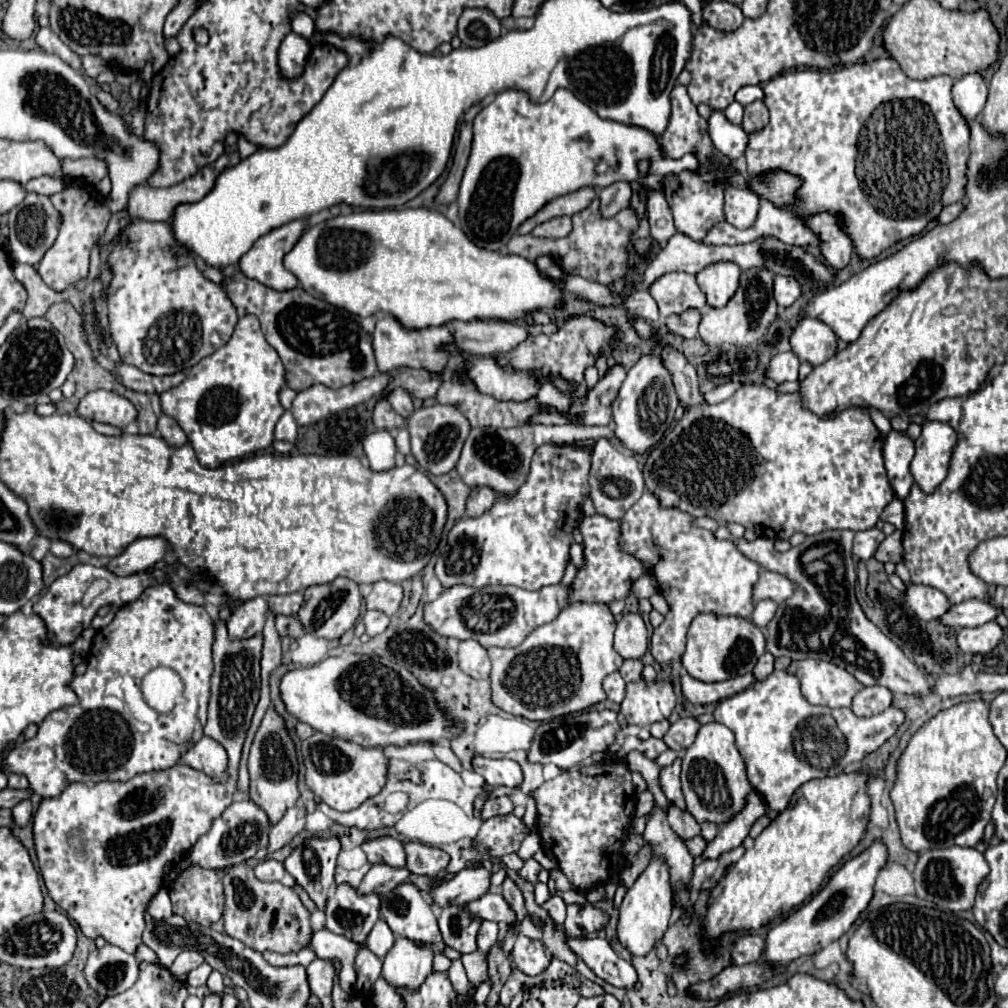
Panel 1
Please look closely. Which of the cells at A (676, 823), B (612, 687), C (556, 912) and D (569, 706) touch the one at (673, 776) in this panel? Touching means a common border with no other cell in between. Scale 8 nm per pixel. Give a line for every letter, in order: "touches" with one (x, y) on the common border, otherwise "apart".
A: touches (677, 806)
B: apart
C: apart
D: apart

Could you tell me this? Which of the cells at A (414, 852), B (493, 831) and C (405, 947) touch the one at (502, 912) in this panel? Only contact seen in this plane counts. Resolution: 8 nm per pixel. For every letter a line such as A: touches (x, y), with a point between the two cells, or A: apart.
A: apart
B: apart
C: apart

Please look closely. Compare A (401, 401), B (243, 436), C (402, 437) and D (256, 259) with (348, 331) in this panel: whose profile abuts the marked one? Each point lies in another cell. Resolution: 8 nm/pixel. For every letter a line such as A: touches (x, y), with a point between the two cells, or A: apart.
A: apart
B: touches (269, 343)
C: apart
D: touches (264, 284)

